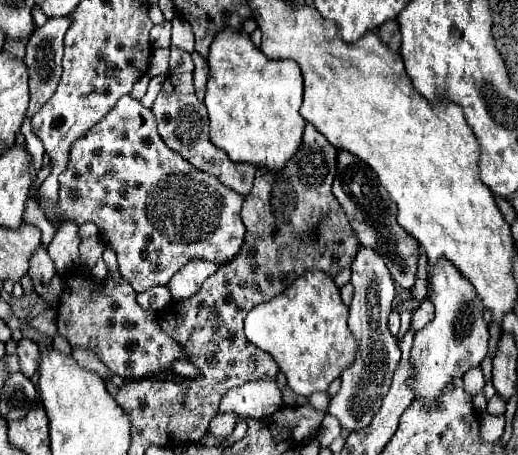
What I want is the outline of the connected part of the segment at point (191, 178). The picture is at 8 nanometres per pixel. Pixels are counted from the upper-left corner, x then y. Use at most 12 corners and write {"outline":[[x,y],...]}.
{"outline":[[123,95],[47,219],[95,223],[137,293],[231,261],[243,197]]}

